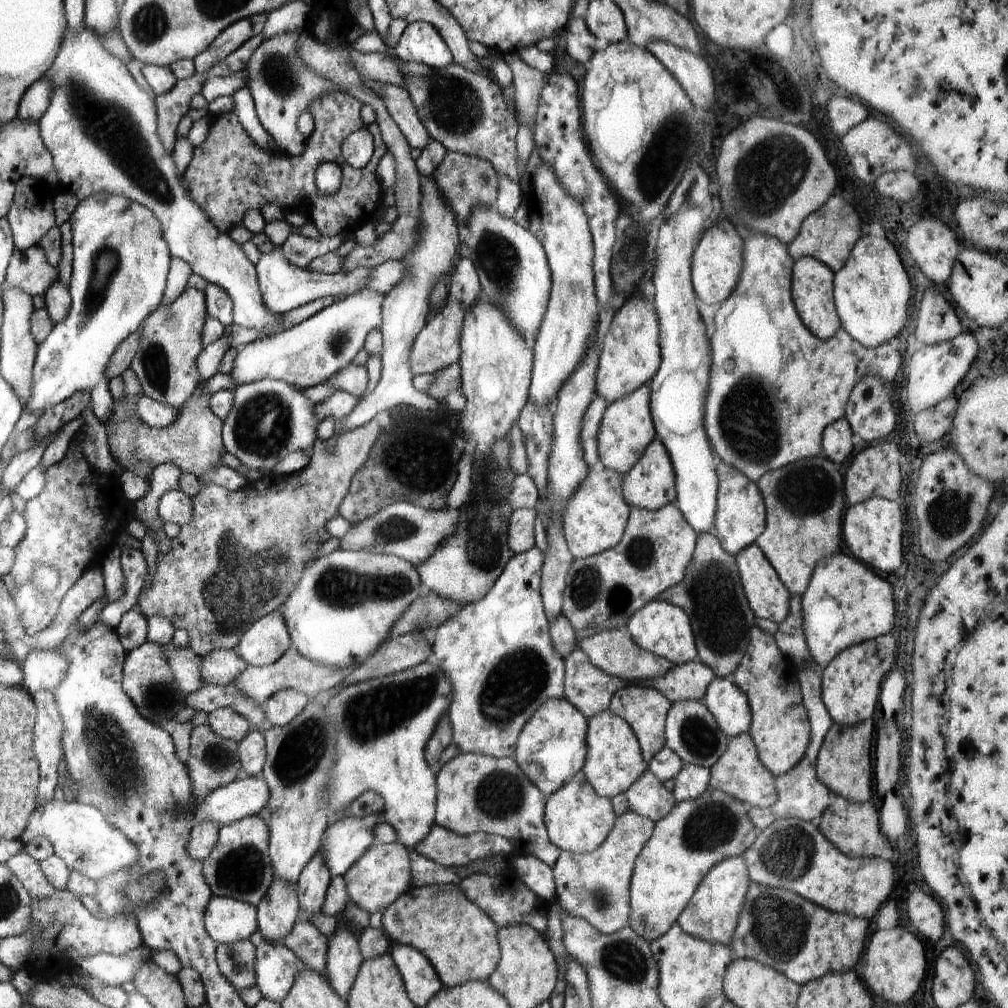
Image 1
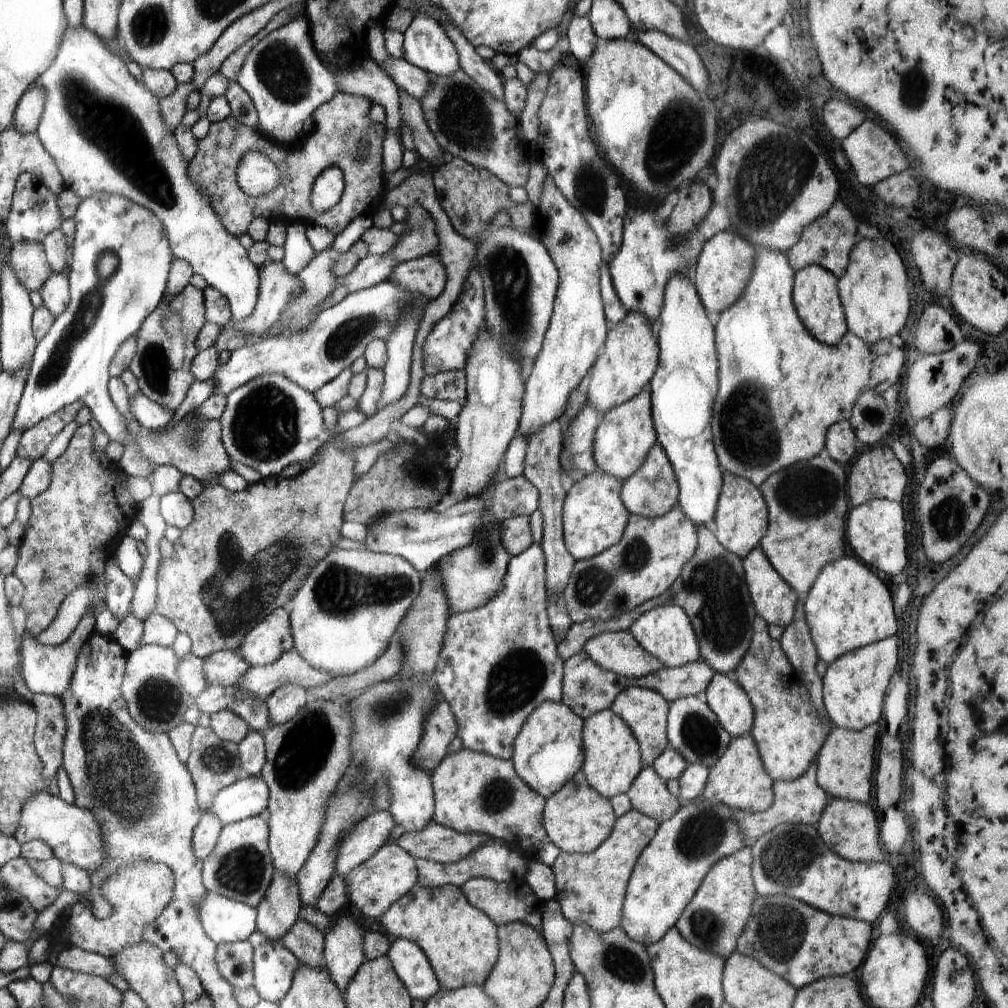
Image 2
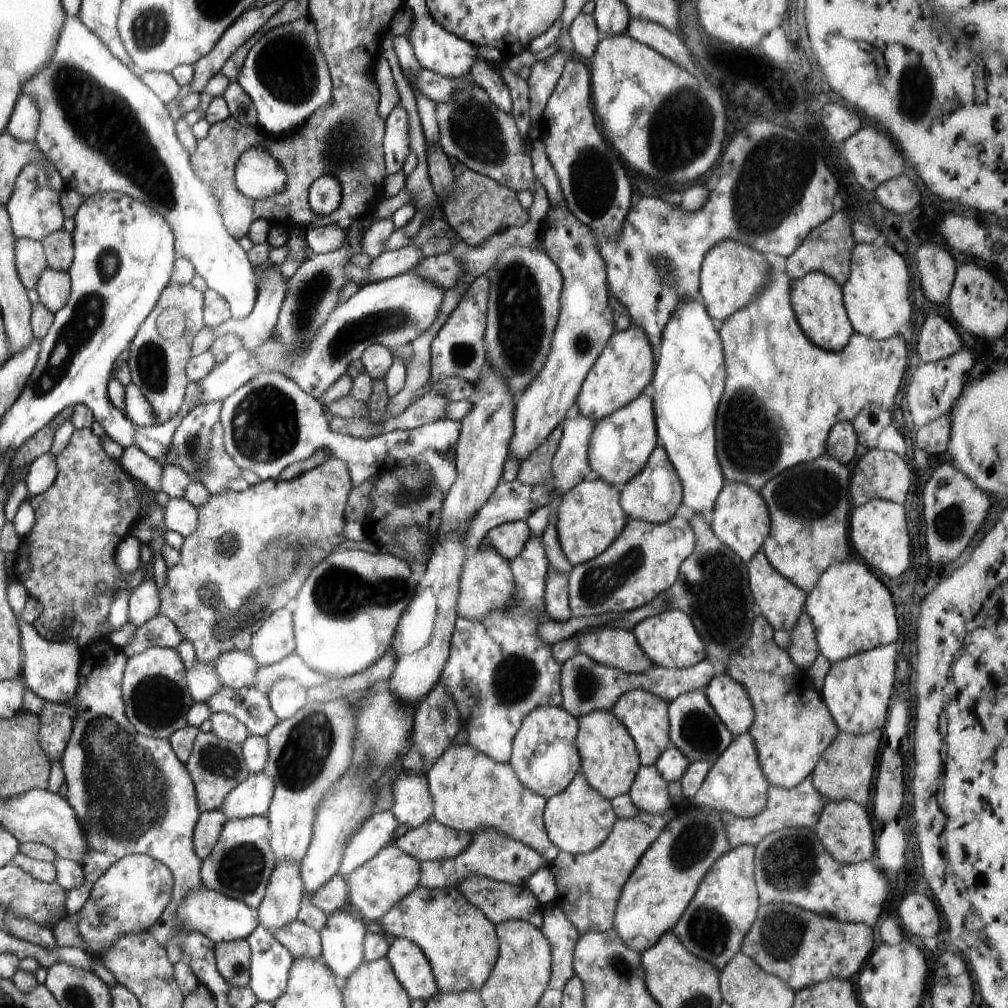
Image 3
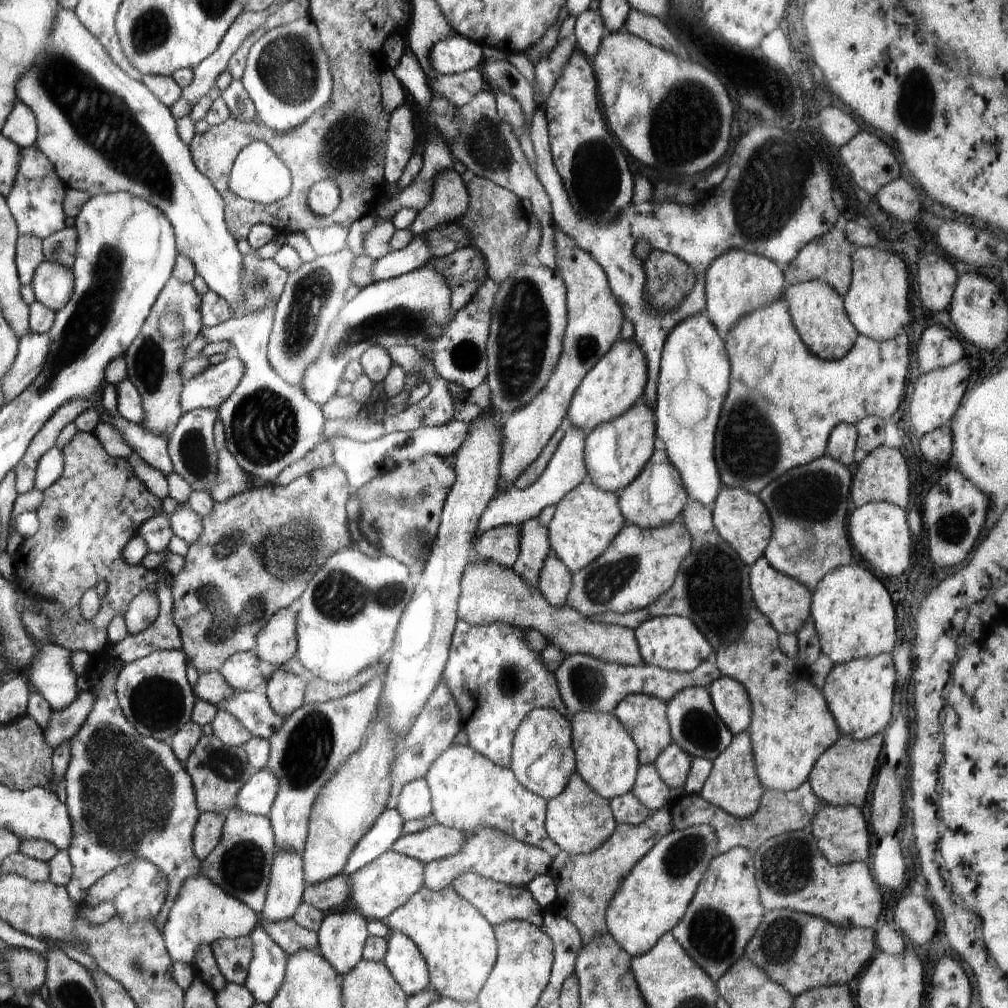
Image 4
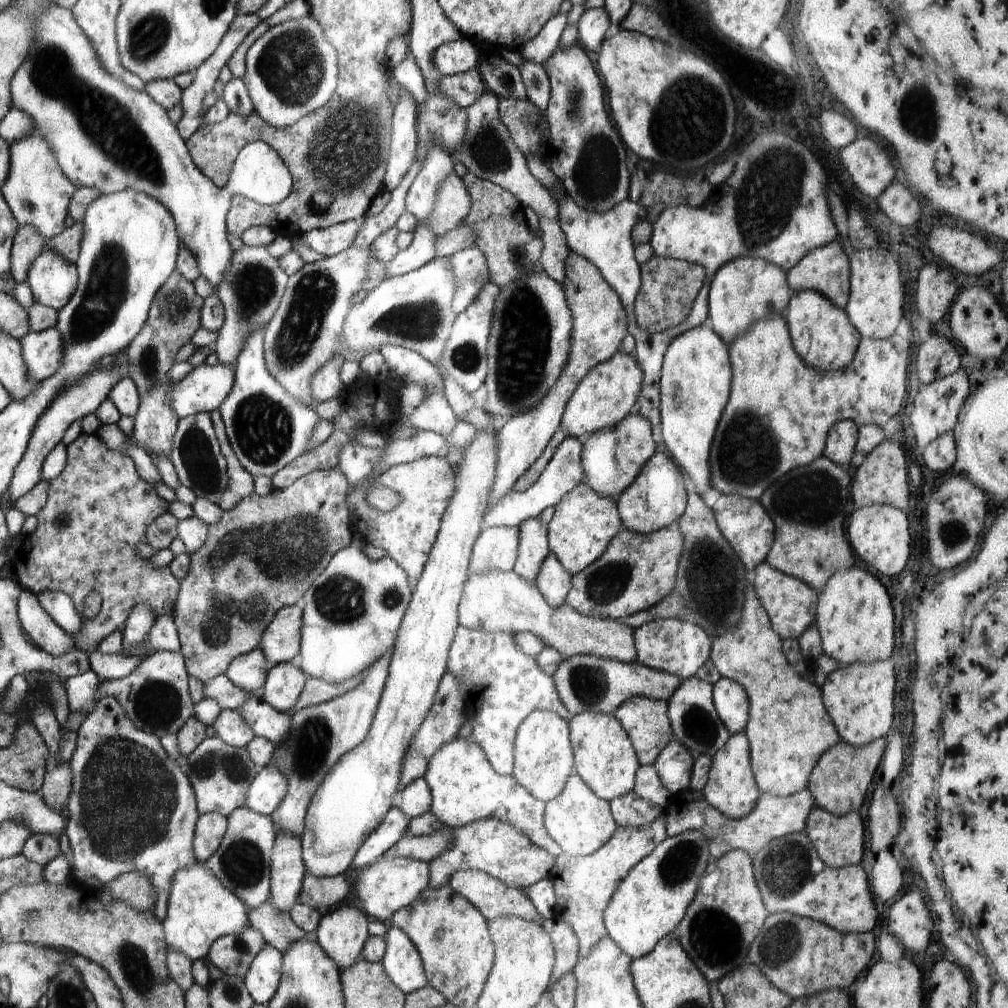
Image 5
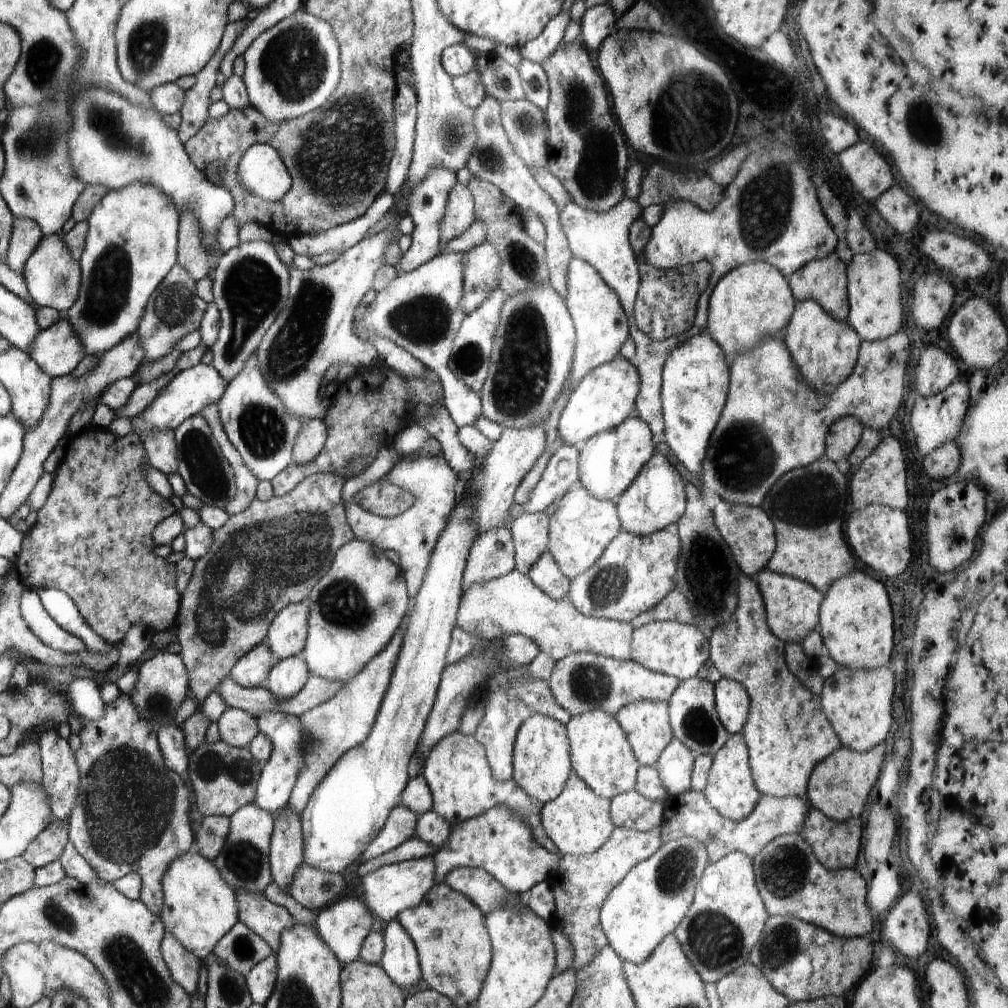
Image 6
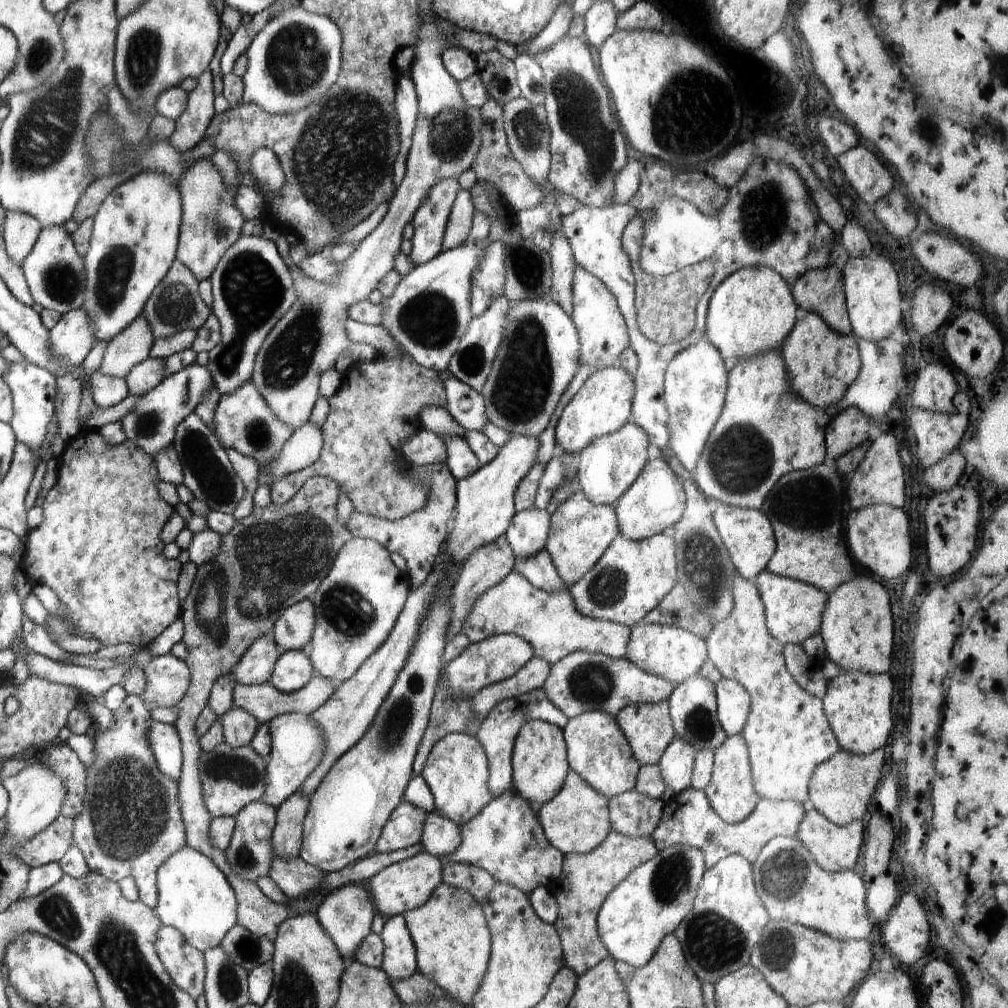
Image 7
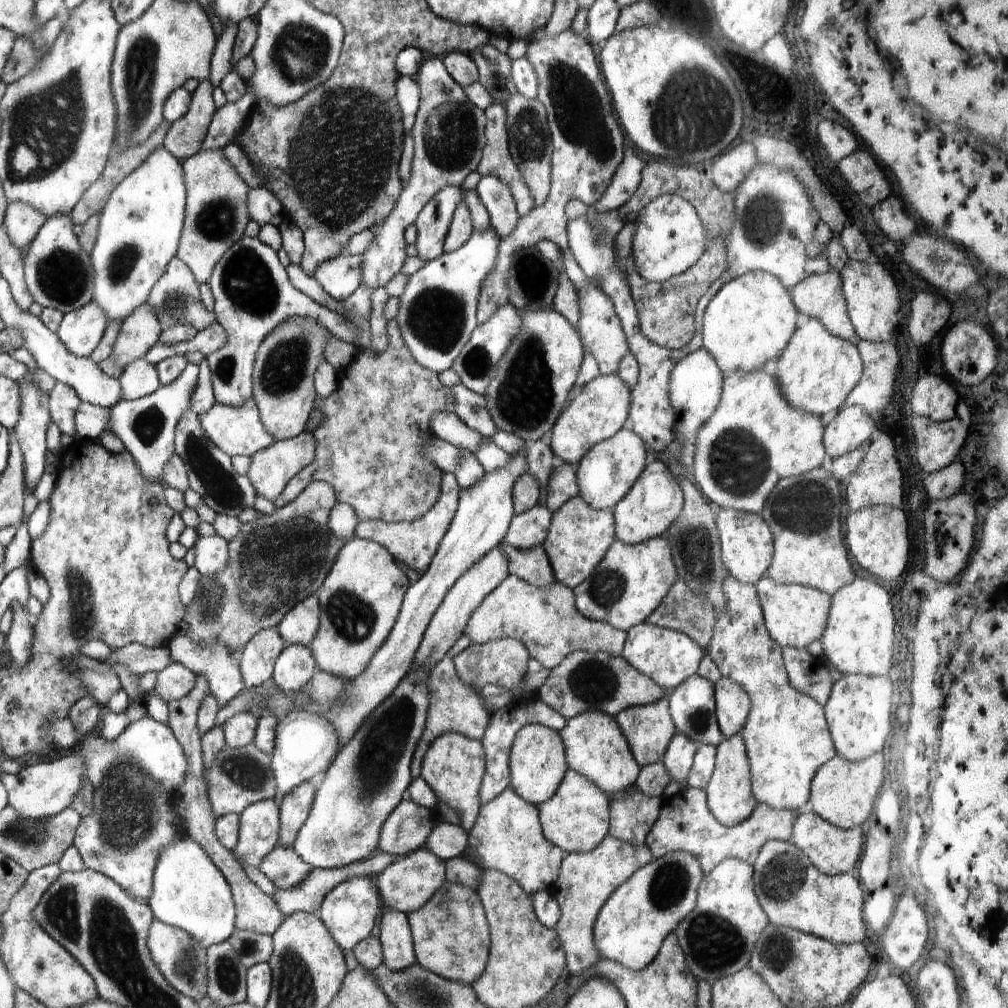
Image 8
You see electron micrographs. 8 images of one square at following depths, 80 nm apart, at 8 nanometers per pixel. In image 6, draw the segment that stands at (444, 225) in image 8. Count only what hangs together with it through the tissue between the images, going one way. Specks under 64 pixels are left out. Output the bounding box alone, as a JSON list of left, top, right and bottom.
[393,168,457,274]

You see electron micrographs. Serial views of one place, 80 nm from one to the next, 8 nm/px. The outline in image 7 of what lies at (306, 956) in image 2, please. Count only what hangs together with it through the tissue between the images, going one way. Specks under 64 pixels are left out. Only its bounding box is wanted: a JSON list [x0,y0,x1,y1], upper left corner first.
[172,475,352,942]

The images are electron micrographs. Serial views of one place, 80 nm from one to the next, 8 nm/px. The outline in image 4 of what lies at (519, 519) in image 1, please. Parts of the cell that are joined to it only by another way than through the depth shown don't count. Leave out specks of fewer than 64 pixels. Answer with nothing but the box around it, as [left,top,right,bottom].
[473,524,522,568]

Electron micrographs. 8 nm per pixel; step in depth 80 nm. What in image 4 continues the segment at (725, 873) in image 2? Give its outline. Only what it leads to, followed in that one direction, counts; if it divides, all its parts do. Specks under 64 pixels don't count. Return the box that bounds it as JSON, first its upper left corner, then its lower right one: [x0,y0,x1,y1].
[671,847,766,982]

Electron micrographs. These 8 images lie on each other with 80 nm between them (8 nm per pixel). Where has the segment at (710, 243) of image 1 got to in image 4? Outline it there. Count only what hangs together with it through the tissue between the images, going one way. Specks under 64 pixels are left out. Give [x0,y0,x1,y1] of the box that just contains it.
[704,248,787,334]

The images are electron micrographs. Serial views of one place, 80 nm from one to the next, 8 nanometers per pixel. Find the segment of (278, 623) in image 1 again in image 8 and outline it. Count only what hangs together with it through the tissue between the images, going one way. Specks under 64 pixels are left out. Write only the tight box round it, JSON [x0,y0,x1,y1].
[277,593,320,647]

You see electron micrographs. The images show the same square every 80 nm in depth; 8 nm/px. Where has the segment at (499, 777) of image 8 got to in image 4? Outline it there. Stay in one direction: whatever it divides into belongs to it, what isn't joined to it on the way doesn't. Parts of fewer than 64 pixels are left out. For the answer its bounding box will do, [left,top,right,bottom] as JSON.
[442,619,571,769]

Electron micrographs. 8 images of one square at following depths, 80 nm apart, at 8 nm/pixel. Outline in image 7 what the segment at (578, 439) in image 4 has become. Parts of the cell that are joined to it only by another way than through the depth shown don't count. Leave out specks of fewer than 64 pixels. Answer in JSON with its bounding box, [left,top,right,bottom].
[535,451,576,510]

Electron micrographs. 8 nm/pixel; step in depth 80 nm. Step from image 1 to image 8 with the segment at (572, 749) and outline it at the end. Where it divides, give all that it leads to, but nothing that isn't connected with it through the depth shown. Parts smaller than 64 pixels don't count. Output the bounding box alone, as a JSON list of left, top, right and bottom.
[510,723,569,807]

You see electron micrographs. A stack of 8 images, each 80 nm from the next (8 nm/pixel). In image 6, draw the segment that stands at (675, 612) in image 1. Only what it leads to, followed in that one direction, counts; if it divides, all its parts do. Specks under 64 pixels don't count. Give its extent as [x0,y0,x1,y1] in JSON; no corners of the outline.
[631,621,709,681]

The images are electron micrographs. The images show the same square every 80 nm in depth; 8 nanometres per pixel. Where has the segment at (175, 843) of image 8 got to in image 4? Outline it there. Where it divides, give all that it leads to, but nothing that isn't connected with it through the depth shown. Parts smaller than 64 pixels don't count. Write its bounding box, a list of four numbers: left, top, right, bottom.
[162,873,260,962]

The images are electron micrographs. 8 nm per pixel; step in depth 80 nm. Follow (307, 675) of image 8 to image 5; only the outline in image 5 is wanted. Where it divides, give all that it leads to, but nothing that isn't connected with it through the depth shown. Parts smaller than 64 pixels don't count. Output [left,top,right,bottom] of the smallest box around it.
[260,661,308,713]

